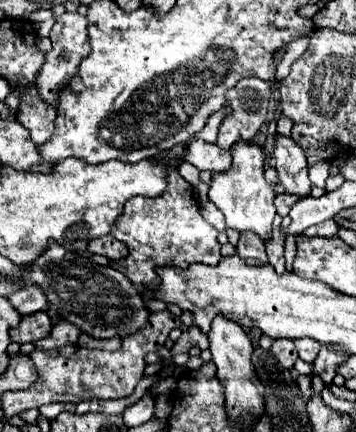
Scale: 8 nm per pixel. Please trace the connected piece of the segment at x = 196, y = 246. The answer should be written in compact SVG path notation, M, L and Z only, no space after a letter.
M169 171L169 187L161 197L133 197L127 201L123 215L111 227L111 235L129 247L129 255L115 261L113 267L125 273L137 289L151 289L151 293L161 287L157 275L159 267L187 269L193 263L217 265L221 259L217 231L201 217L193 187L177 171Z

